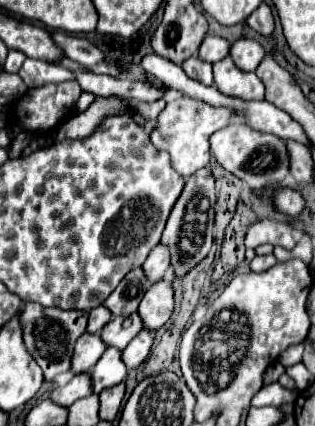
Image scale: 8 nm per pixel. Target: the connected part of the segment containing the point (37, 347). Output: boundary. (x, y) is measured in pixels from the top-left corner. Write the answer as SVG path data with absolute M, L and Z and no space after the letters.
M25 302L19 310L19 322L23 330L23 342L33 360L41 366L45 380L53 380L57 374L69 370L71 348L77 338L87 328L87 312L85 310L61 310L61 308L45 308L35 302Z

